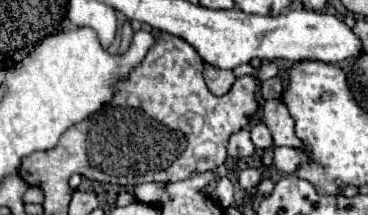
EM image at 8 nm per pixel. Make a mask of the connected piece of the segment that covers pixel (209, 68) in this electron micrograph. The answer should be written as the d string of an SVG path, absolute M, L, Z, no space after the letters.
M204 65L204 79L206 79L206 85L208 89L212 91L212 95L220 97L220 95L226 95L230 91L230 87L234 85L236 77L232 71L224 71L224 69L218 69L214 65Z

